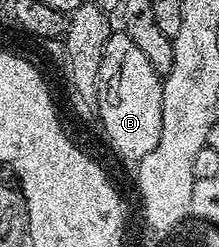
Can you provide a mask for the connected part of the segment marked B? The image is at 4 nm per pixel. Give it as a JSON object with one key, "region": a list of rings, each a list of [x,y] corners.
{"region":[[[122,30],[113,31],[106,42],[106,50],[102,50],[102,66],[98,70],[97,106],[100,108],[99,127],[104,127],[104,136],[108,144],[124,160],[138,162],[158,146],[158,138],[162,134],[162,77],[150,66],[150,58],[130,42],[130,38]]]}

